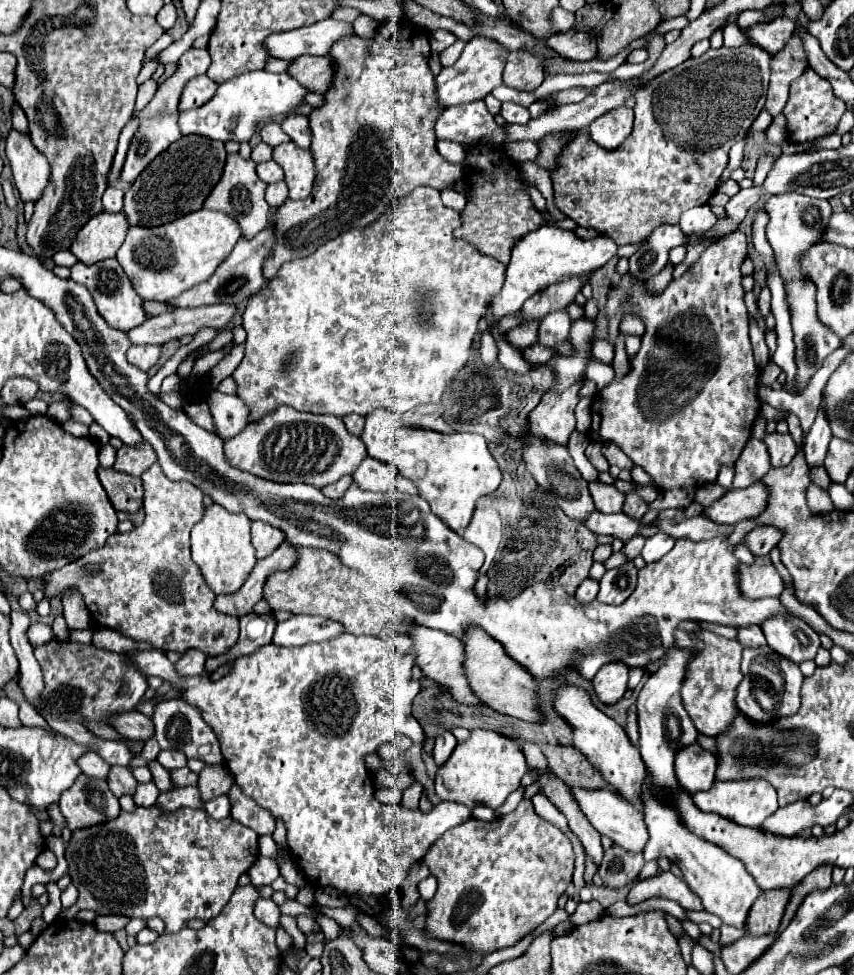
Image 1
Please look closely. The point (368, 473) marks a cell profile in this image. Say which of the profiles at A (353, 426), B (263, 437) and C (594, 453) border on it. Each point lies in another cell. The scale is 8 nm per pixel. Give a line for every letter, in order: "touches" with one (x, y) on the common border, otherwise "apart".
A: apart
B: touches (360, 464)
C: apart

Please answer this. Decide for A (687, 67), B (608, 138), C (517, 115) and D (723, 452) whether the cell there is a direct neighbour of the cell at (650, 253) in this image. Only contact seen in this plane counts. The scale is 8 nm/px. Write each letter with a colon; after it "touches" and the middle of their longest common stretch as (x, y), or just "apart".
A: touches (659, 225)
B: apart
C: apart
D: touches (635, 278)

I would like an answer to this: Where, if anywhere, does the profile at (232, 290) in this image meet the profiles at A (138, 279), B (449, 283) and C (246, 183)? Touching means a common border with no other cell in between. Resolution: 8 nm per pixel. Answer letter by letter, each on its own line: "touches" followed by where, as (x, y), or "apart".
A: touches (209, 277)
B: touches (257, 291)
C: touches (255, 235)

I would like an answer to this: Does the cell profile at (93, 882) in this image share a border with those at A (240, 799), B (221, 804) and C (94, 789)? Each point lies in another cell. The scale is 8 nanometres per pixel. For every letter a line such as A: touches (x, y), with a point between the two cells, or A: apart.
A: touches (245, 825)
B: touches (210, 816)
C: touches (98, 824)

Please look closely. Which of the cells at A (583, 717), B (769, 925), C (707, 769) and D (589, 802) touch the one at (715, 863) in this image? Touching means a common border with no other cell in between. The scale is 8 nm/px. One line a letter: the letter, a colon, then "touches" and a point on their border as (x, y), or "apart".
A: touches (644, 776)
B: touches (750, 910)
C: touches (675, 761)
D: touches (645, 828)

